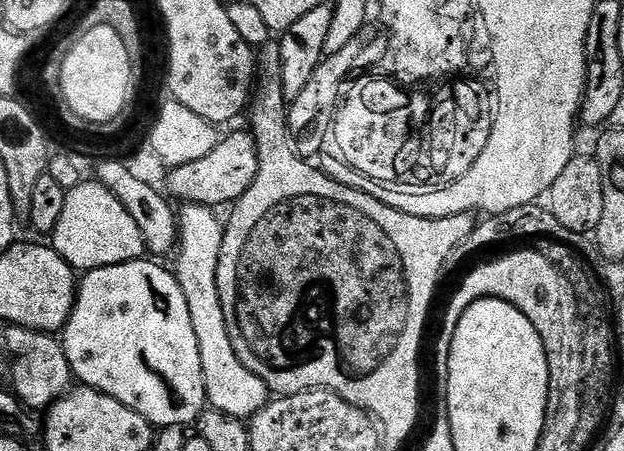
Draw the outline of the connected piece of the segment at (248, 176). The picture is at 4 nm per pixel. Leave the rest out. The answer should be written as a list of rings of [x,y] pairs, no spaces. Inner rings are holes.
[[[249,130],[234,131],[214,146],[208,157],[200,161],[188,161],[188,165],[173,168],[170,174],[169,194],[183,204],[202,203],[205,207],[221,208],[221,203],[233,205],[256,181],[258,172],[258,144]],[[178,198],[178,199],[177,199]]]

